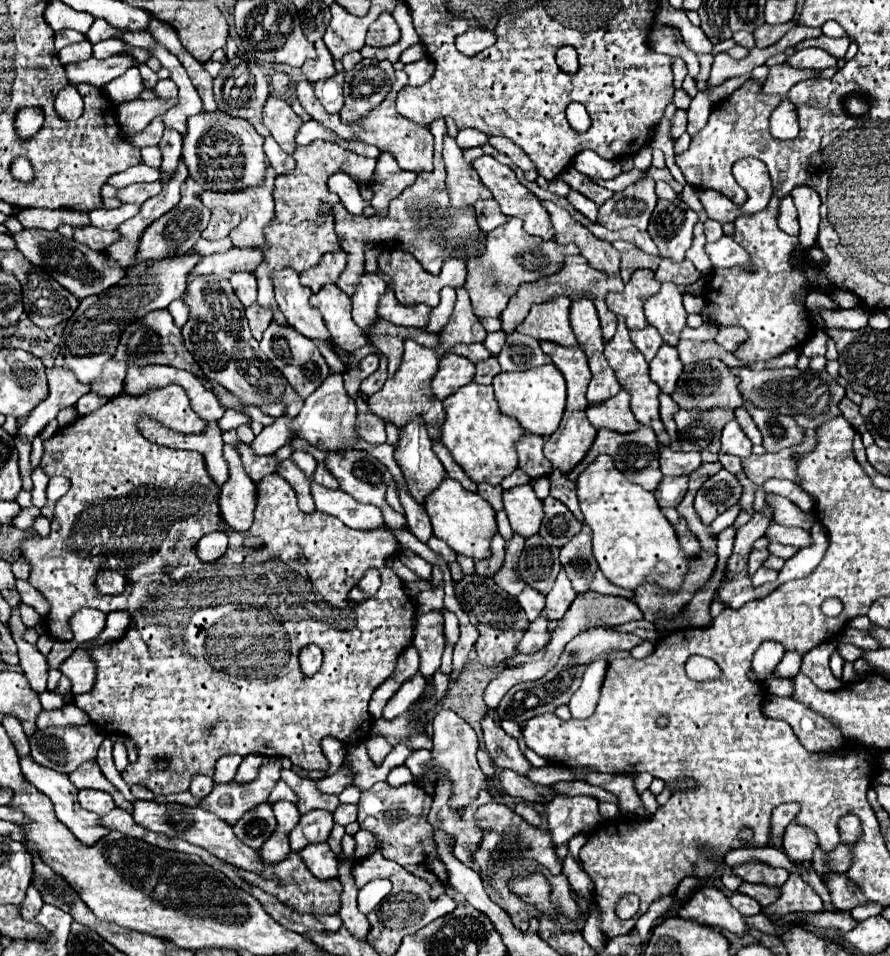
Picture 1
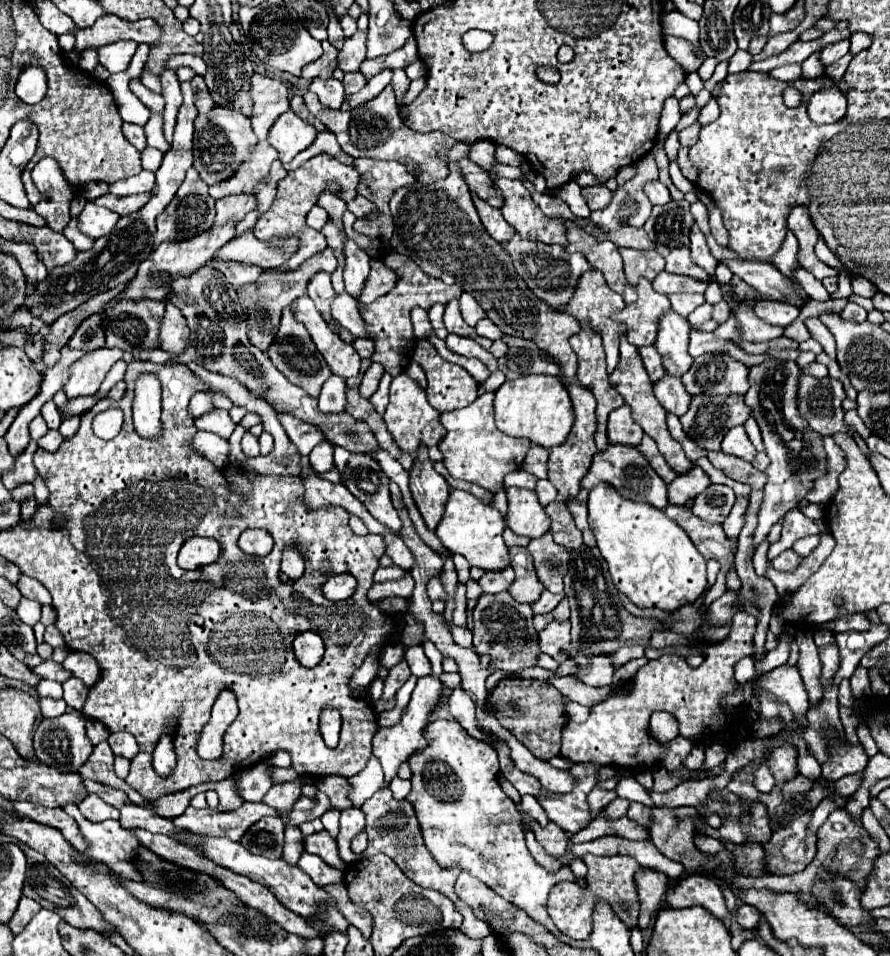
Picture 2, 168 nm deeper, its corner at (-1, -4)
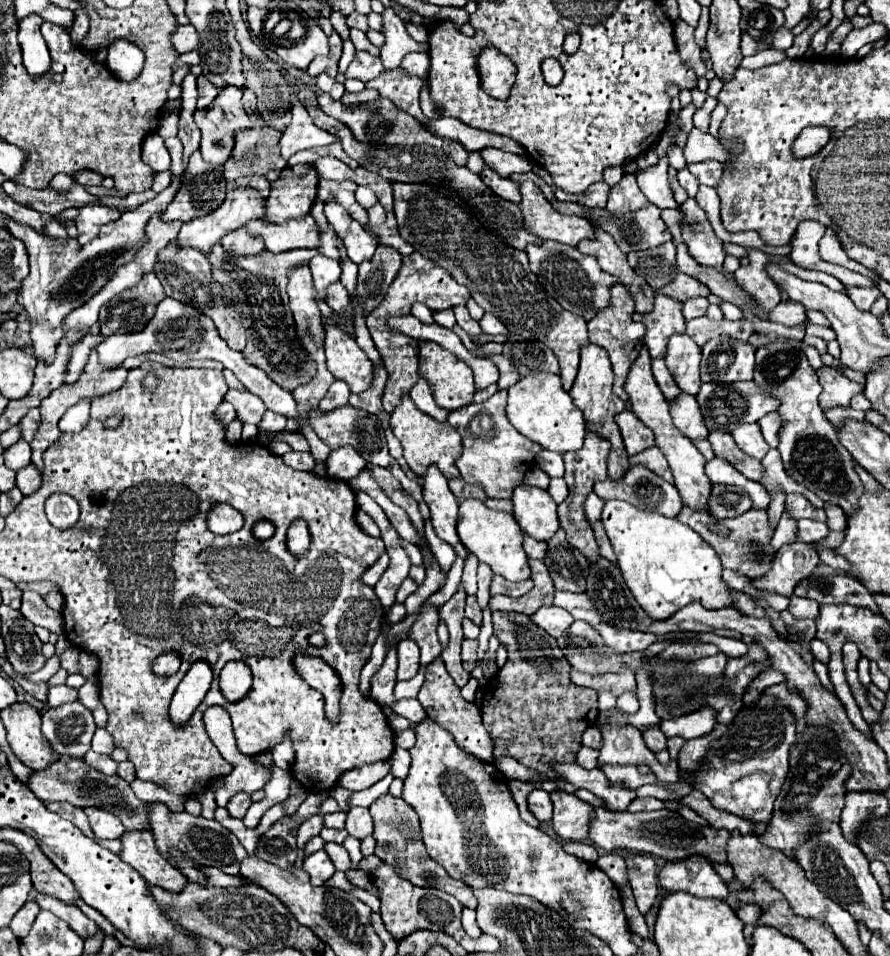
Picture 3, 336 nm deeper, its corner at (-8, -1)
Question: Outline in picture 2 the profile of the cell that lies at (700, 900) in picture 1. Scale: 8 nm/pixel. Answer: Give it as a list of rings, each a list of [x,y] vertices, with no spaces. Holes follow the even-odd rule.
[[[688,874],[686,878],[680,878],[668,888],[666,902],[672,908],[704,906],[716,918],[724,918],[728,914],[718,882],[706,874]]]

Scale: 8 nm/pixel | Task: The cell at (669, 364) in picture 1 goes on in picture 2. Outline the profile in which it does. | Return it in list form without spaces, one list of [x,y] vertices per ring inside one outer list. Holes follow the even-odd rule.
[[[668,374],[664,376],[664,380],[654,384],[654,396],[666,412],[672,412],[678,418],[688,410],[690,398],[692,398],[686,392],[680,378],[674,378],[674,376],[668,376]]]

